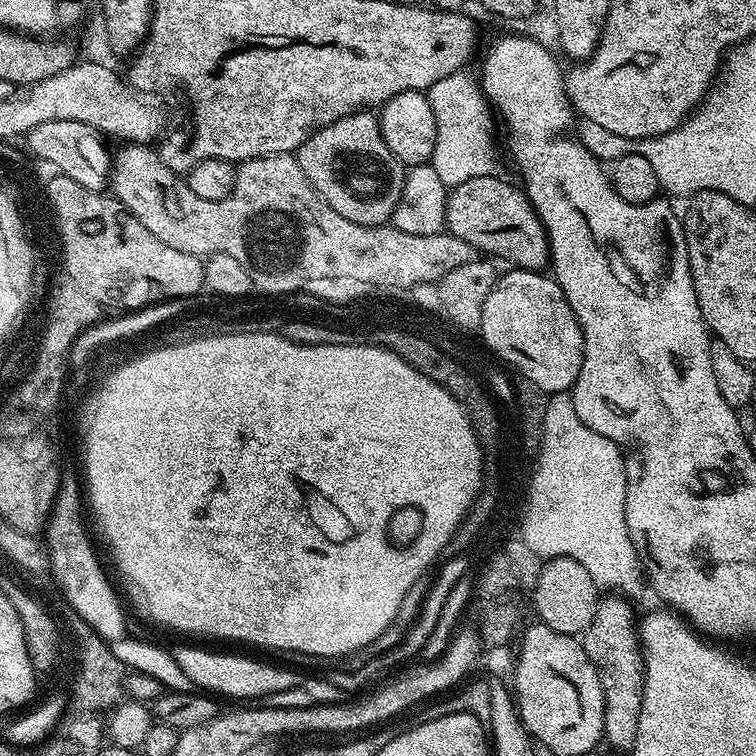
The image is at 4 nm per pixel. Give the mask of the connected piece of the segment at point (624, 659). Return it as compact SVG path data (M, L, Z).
M604 594L596 601L590 626L582 634L582 643L594 670L598 670L598 682L602 682L604 695L604 735L612 748L624 754L631 753L642 710L644 693L644 654L640 651L637 636L638 616L632 613L627 599L619 594Z

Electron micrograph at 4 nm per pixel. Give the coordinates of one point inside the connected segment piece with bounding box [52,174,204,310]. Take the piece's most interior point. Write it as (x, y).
(110, 252)

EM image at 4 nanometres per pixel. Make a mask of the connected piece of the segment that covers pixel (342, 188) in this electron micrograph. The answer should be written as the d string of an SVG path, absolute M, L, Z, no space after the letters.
M371 111L353 112L352 115L318 130L295 153L295 158L302 166L306 178L316 188L316 193L326 201L342 218L350 218L350 222L365 224L371 228L375 224L388 224L394 210L398 206L398 198L402 198L402 186L406 175L405 165L390 154L390 146L382 138L380 121Z

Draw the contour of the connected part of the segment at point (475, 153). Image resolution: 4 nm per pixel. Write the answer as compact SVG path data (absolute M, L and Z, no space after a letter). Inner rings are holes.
M461 70L450 74L446 78L434 82L426 92L430 106L434 110L434 122L438 126L438 134L434 142L434 154L430 163L433 170L438 173L438 178L442 178L442 182L450 190L470 178L490 176L497 171L496 152L492 149L491 142L488 141L488 112L490 116L488 98L479 83L473 77L471 80L466 73L467 71Z

